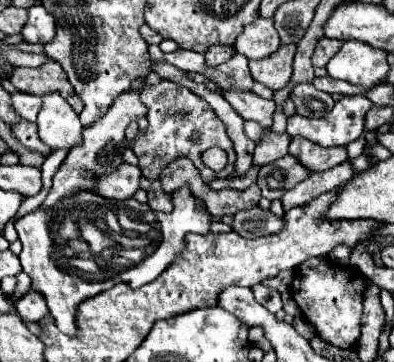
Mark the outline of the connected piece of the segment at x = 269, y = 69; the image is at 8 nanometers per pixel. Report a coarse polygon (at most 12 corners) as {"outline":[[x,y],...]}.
{"outline":[[282,45],[272,57],[250,61],[256,81],[282,89],[292,75],[296,47]]}

